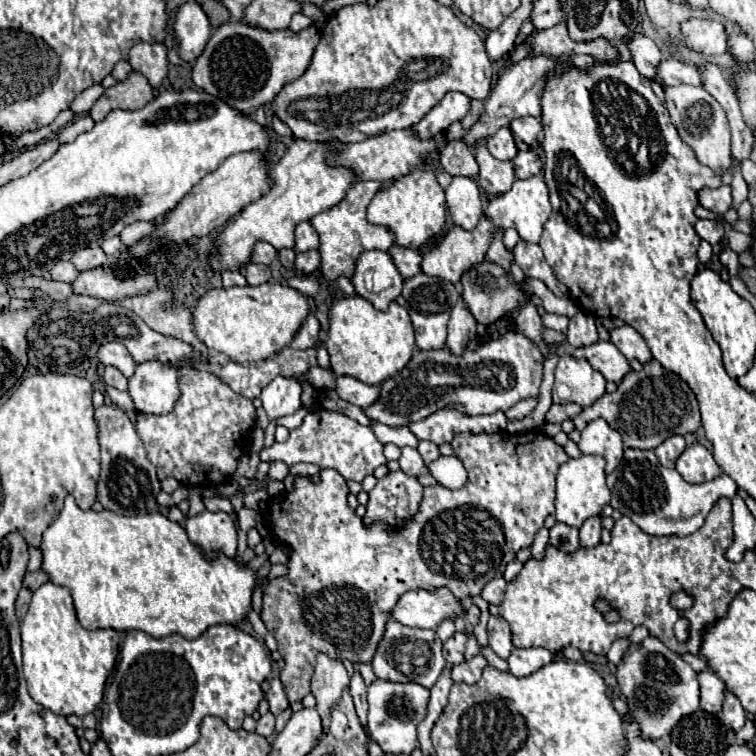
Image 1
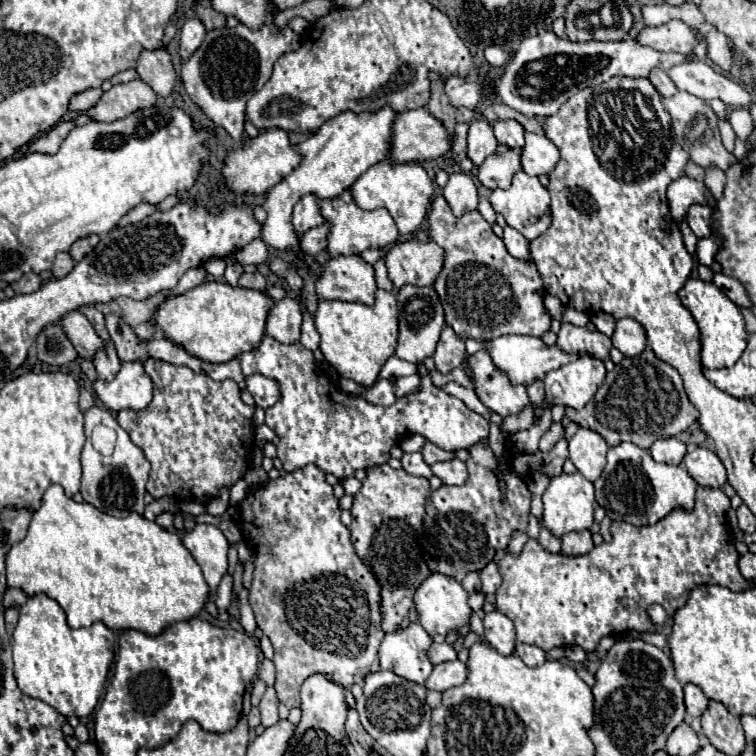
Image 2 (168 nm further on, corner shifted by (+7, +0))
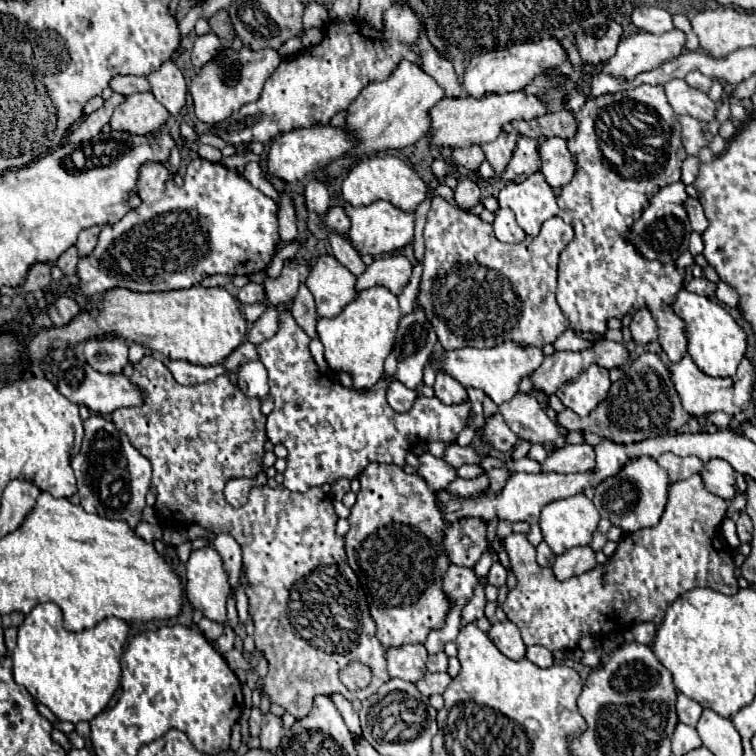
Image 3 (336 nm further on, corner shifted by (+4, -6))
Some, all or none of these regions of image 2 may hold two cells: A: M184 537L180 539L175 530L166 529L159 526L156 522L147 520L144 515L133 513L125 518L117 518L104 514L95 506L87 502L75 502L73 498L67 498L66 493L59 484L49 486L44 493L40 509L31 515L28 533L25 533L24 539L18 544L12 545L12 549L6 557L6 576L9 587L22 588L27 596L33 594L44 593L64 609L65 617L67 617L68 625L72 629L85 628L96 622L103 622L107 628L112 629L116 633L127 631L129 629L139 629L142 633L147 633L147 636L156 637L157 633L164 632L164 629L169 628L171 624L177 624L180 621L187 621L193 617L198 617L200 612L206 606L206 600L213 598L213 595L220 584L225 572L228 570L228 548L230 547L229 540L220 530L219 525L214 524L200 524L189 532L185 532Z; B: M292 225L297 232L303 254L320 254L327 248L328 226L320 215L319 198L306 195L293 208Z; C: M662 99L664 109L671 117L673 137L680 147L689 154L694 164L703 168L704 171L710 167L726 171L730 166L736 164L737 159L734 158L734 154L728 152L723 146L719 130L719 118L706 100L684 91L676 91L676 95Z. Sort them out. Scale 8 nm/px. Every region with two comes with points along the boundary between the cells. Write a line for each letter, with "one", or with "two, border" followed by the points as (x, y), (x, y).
A: two, border (182, 539), (183, 545), (199, 566), (201, 574), (213, 594)
B: two, border (324, 223), (309, 228), (299, 237)
C: one

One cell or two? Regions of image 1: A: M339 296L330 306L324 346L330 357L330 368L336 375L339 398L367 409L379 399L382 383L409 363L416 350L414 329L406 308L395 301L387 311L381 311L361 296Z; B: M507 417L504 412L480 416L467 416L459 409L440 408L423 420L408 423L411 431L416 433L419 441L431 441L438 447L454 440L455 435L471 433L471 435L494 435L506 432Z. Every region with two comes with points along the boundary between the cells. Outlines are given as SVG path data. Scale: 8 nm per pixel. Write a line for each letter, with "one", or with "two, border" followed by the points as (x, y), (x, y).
A: two, border (336, 376), (351, 375), (372, 385), (381, 384)
B: one

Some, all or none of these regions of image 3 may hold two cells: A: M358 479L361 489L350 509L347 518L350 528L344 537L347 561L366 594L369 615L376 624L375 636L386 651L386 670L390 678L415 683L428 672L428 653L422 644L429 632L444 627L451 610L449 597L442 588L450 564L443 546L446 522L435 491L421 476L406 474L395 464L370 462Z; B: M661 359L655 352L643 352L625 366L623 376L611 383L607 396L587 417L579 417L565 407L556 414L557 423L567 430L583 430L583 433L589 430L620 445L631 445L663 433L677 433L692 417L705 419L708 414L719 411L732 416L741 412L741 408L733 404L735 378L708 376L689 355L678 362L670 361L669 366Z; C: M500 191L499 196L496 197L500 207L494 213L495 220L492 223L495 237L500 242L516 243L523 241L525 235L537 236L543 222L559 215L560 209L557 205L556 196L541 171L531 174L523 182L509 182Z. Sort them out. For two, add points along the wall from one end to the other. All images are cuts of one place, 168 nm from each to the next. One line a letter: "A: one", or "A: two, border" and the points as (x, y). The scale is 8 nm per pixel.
A: two, border (421, 644), (407, 643), (398, 647), (391, 646), (386, 651)
B: two, border (667, 366), (680, 403), (691, 417)
C: two, border (500, 207), (507, 207), (511, 210), (515, 216), (516, 224), (526, 234)

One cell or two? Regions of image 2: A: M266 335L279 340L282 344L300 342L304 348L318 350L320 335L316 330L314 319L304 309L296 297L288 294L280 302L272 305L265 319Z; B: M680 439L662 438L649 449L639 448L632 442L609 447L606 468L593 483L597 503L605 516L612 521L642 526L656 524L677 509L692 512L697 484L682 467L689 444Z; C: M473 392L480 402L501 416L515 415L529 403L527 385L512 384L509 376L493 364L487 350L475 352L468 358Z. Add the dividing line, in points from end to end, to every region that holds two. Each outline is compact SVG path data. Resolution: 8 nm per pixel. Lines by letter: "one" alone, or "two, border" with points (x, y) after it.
A: two, border (303, 308), (301, 310), (303, 319), (300, 327), (299, 341)
B: two, border (649, 449), (648, 453), (656, 461), (679, 464), (681, 466)
C: one

